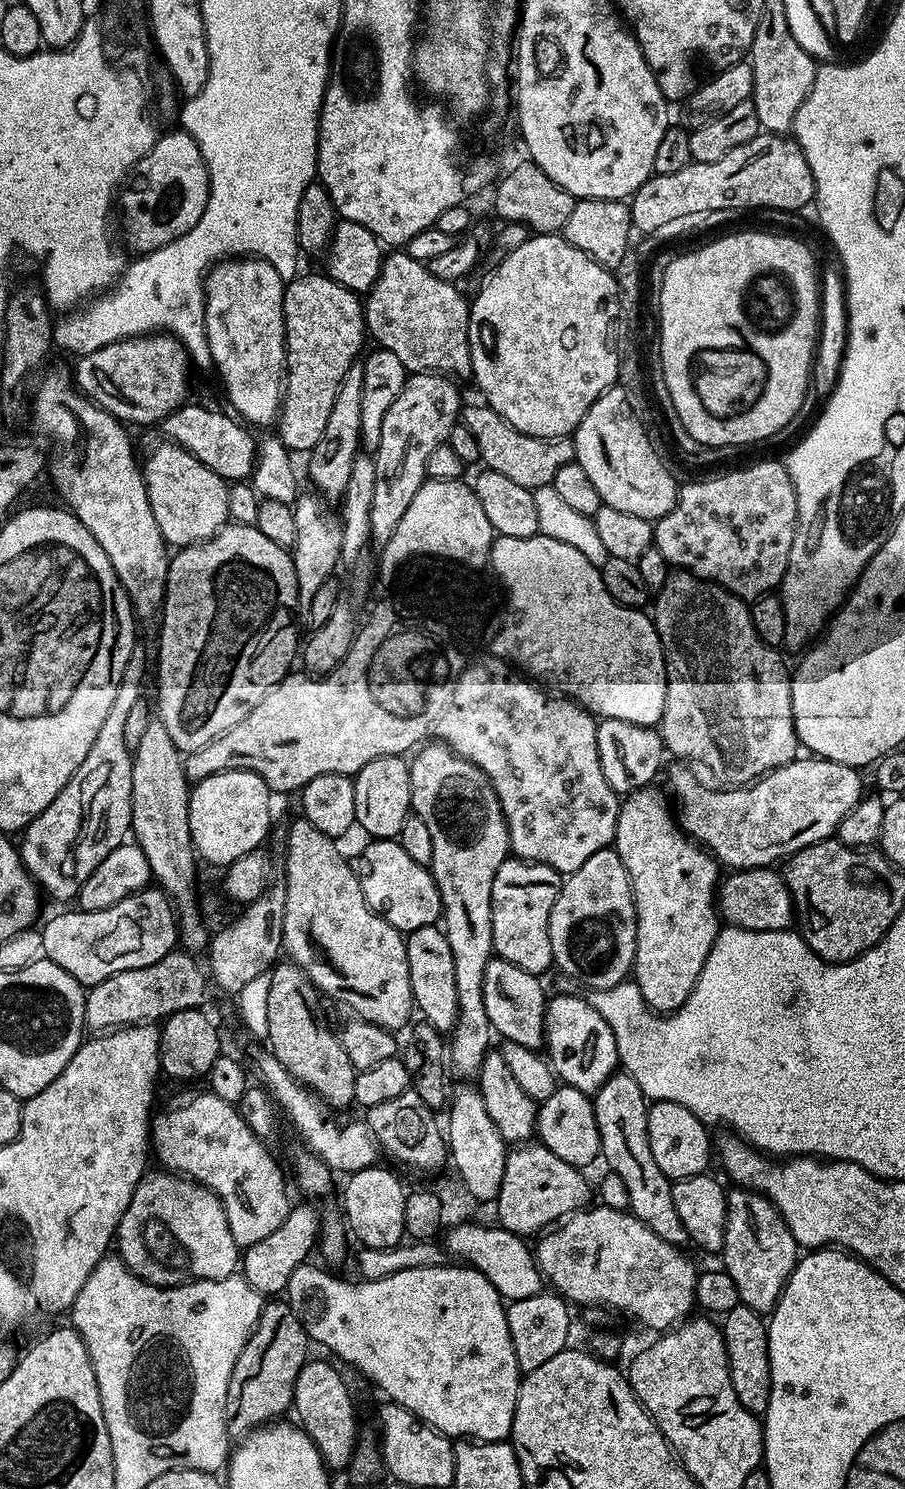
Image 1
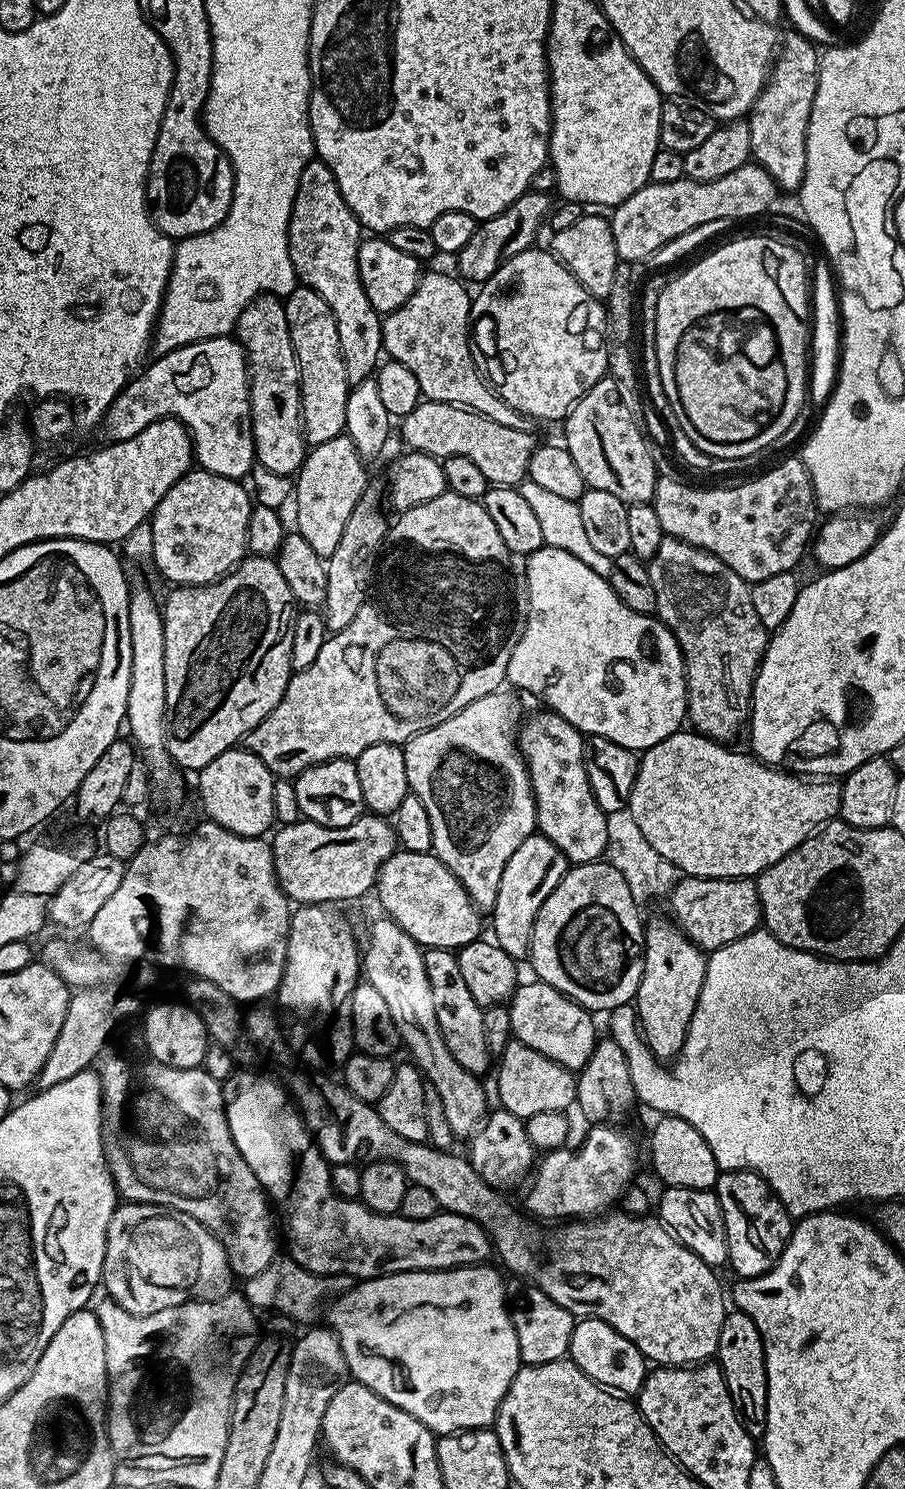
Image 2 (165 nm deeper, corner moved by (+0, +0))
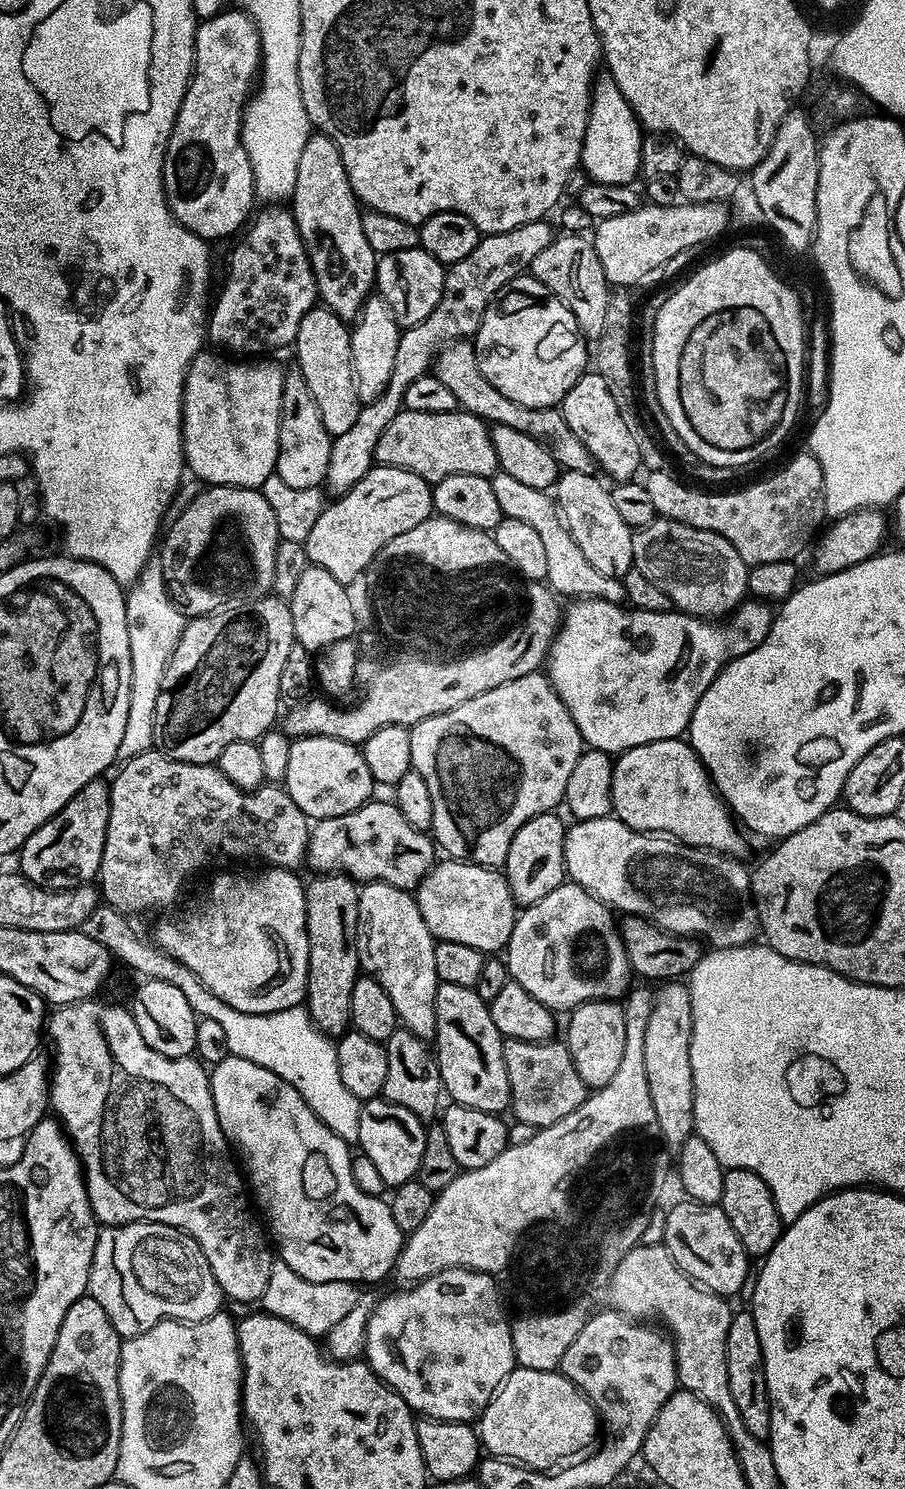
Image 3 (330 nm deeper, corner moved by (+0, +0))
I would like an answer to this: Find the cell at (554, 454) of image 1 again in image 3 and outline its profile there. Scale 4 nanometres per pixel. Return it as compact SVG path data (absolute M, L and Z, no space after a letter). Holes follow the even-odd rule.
M463 410L438 414L400 411L394 422L382 430L382 438L378 438L375 463L410 470L429 482L454 474L491 478L498 471L489 425Z

